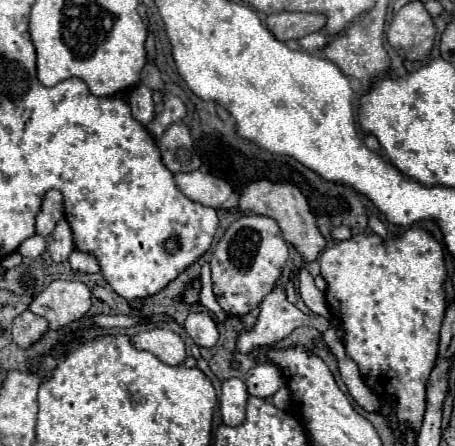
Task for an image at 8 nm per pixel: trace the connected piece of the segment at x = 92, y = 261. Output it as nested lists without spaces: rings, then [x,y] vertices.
[[[74,249],[70,253],[70,265],[72,265],[72,269],[84,271],[84,273],[98,273],[100,271],[98,259],[92,253],[86,253],[86,251],[80,251],[80,249]]]

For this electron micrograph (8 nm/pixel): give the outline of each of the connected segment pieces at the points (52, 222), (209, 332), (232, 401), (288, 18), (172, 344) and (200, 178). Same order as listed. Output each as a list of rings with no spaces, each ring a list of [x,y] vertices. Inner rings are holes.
[[[52,189],[52,191],[46,193],[46,197],[42,201],[42,209],[36,217],[36,233],[42,235],[42,237],[48,237],[62,217],[64,217],[62,193]]]
[[[206,311],[190,313],[184,329],[198,347],[214,347],[218,341],[216,323],[210,319],[210,315]]]
[[[230,377],[222,383],[222,395],[220,395],[220,413],[222,421],[226,425],[240,425],[246,415],[246,385],[242,379]]]
[[[280,11],[280,13],[268,15],[266,25],[278,41],[288,41],[288,39],[300,39],[308,33],[322,31],[324,25],[326,25],[326,15]]]
[[[152,329],[152,331],[142,331],[134,337],[130,337],[132,345],[140,351],[150,351],[156,355],[160,361],[166,365],[182,365],[186,359],[184,351],[184,341],[166,329]]]
[[[192,171],[192,173],[176,173],[174,181],[178,189],[192,201],[200,201],[206,207],[222,207],[222,203],[234,193],[230,181],[218,179],[210,173]]]

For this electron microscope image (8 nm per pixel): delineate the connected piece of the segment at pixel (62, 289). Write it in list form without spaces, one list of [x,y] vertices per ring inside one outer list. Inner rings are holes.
[[[52,281],[40,295],[32,299],[28,309],[50,321],[50,329],[60,329],[90,309],[88,287],[80,281]]]

